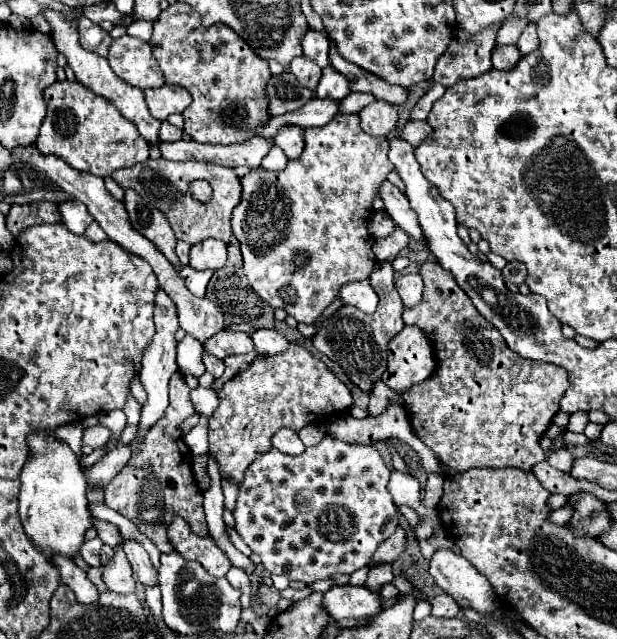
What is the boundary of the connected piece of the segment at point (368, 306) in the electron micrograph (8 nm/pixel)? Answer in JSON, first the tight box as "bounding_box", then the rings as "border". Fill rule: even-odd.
{"bounding_box":[337,280,377,314],"border":[[[361,280],[361,282],[351,282],[341,286],[337,298],[341,300],[341,304],[345,306],[355,306],[359,310],[363,310],[365,314],[373,314],[377,308],[377,294],[375,290],[369,286],[369,280]]]}

